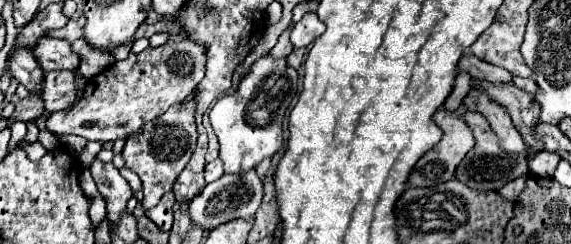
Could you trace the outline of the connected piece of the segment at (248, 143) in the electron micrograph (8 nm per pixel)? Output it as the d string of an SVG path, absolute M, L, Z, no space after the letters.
M267 52L241 78L241 84L239 84L237 92L231 94L231 96L219 98L217 104L211 108L209 118L211 118L213 130L219 138L219 158L223 160L227 174L239 174L239 172L251 170L263 158L273 156L281 148L281 142L283 142L283 114L285 114L285 110L287 110L287 106L291 104L291 98L293 98L293 94L285 92L285 90L297 90L297 70L289 68L285 58L273 58Z

